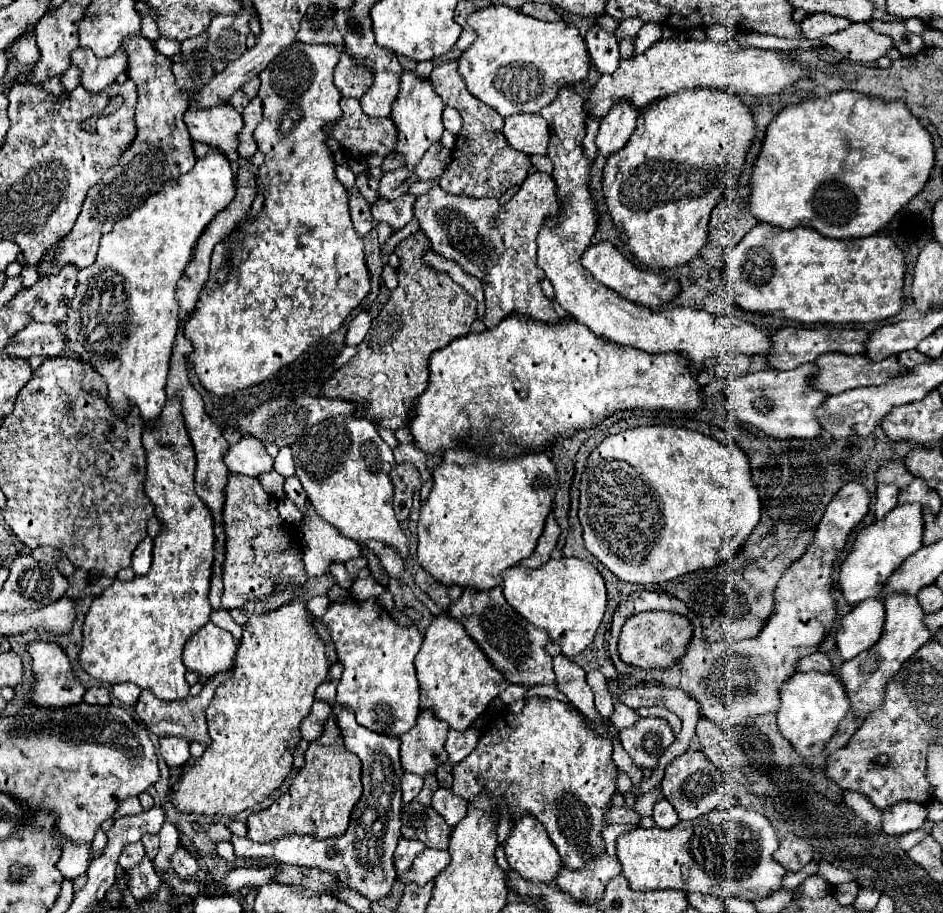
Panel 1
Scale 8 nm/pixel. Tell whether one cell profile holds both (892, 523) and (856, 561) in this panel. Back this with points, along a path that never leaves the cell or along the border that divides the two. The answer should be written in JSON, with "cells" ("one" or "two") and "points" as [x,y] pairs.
{"cells":"one","points":[[874,536]]}

